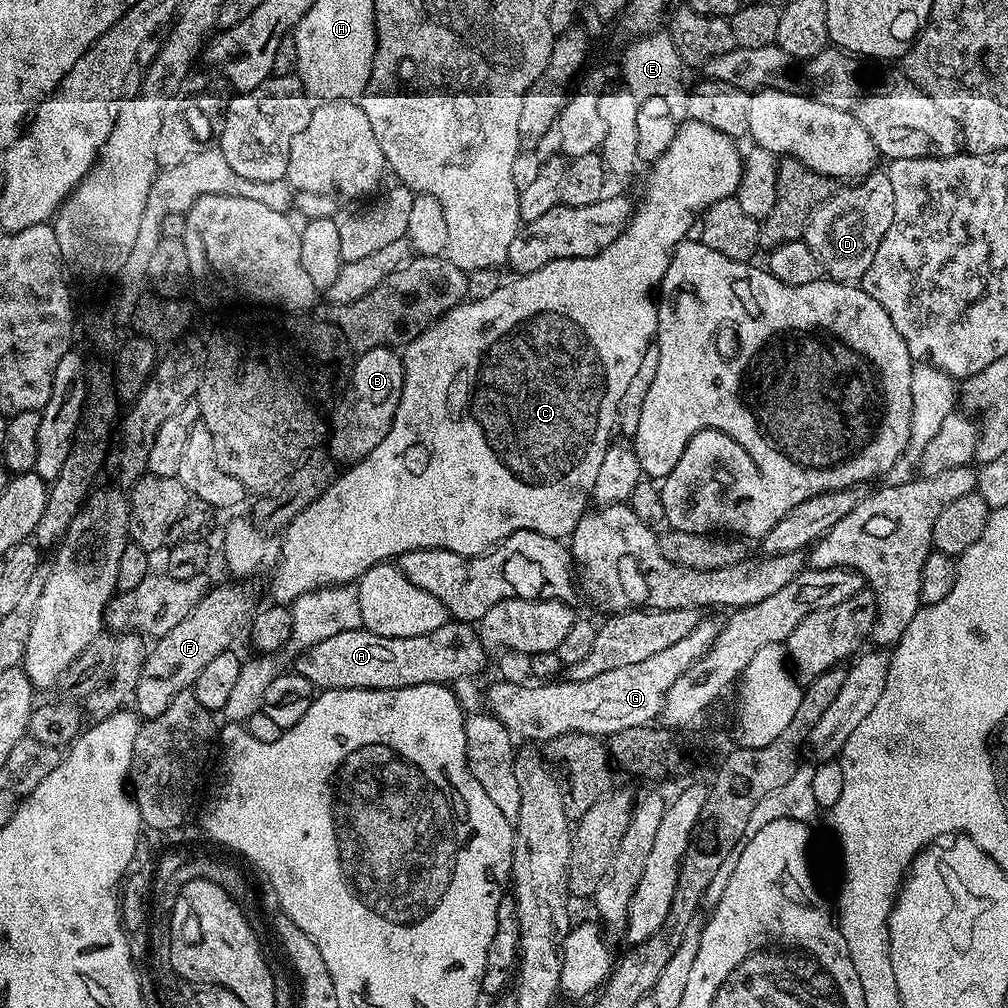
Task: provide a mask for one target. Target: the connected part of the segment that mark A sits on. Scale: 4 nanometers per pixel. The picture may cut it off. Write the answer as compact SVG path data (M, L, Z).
M449 622L438 626L438 630L430 630L430 634L417 634L414 638L386 638L361 626L333 635L316 646L310 646L295 657L294 671L306 678L306 682L310 682L313 689L325 692L347 688L409 688L423 684L452 686L455 685L455 680L478 675L484 668L484 655L486 649L480 641L479 631L468 622Z

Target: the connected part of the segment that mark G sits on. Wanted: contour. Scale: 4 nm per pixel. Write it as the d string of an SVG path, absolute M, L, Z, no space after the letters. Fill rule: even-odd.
M701 622L686 638L674 642L670 650L650 654L650 658L634 666L606 670L606 674L586 678L586 682L560 678L555 682L515 685L500 678L488 688L486 708L513 737L520 739L521 736L524 742L547 742L571 732L607 738L618 730L630 730L630 726L651 725L660 715L670 686L708 653L713 639L714 632L707 628L707 623Z

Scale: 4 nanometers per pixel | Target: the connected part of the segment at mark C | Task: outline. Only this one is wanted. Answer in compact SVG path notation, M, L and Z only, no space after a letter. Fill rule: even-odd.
M685 119L676 129L676 137L670 144L670 150L666 150L666 154L662 154L662 158L658 158L647 169L644 201L635 205L631 221L622 230L622 234L618 234L616 241L606 246L606 250L590 258L555 260L528 276L517 275L512 278L516 280L509 279L498 290L494 290L494 294L468 300L457 308L452 308L440 320L435 320L426 331L418 334L418 338L411 340L402 352L402 398L398 402L398 410L386 438L382 438L382 442L378 442L378 446L374 446L374 450L370 450L366 458L355 461L349 467L352 468L349 472L341 471L332 485L283 529L280 561L272 572L271 599L275 603L288 606L307 592L331 585L351 585L359 581L360 576L374 565L395 561L410 550L441 548L463 556L480 556L518 530L534 530L538 534L557 538L571 537L576 523L583 518L589 507L594 482L598 478L599 468L602 467L602 458L606 458L606 450L613 439L611 436L612 432L614 436L614 429L617 427L618 402L622 402L626 385L630 378L634 378L646 350L653 347L658 326L657 297L654 293L666 274L666 266L670 266L670 258L676 253L676 247L691 233L688 232L691 228L693 231L705 210L714 202L736 194L736 187L740 184L744 170L742 152L741 149L736 149L736 144L733 137L722 134L722 130L714 130L714 126Z

